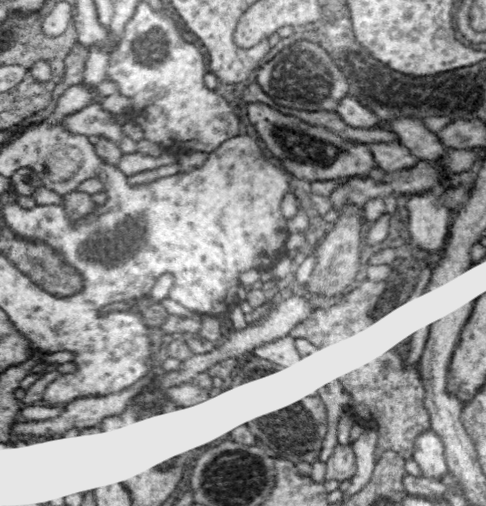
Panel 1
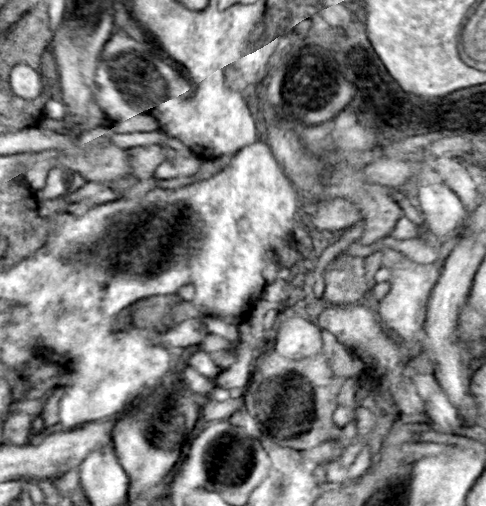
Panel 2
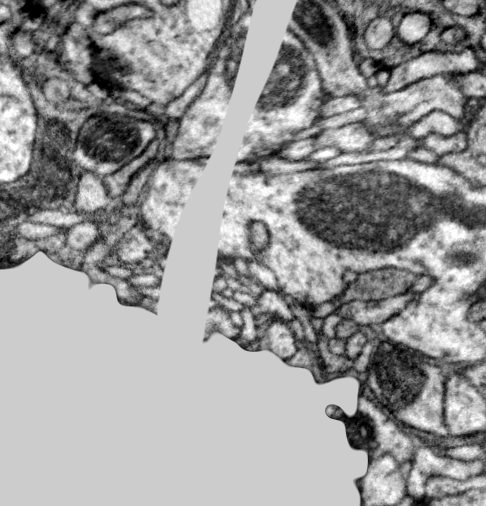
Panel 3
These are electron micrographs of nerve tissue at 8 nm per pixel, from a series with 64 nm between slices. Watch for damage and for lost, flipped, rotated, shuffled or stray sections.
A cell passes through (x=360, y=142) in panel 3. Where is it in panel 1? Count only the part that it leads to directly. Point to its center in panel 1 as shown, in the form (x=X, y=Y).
(x=108, y=151)

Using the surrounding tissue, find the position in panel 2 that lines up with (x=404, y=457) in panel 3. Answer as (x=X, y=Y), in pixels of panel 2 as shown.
(x=181, y=500)

